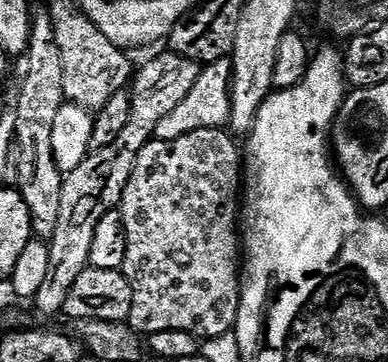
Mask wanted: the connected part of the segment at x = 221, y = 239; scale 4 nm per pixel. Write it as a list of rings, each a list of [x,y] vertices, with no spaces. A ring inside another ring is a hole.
[[[224,129],[187,132],[187,136],[179,136],[179,140],[148,142],[143,148],[143,152],[139,152],[139,156],[135,160],[133,171],[127,180],[127,188],[123,188],[119,207],[127,236],[127,256],[123,260],[120,271],[124,274],[127,284],[131,284],[133,293],[127,324],[142,336],[174,330],[175,332],[191,333],[198,340],[204,340],[228,334],[236,327],[241,303],[241,276],[243,273],[243,254],[239,249],[239,199],[243,194],[243,150],[239,142],[237,146],[236,141],[238,142],[238,139]]]

